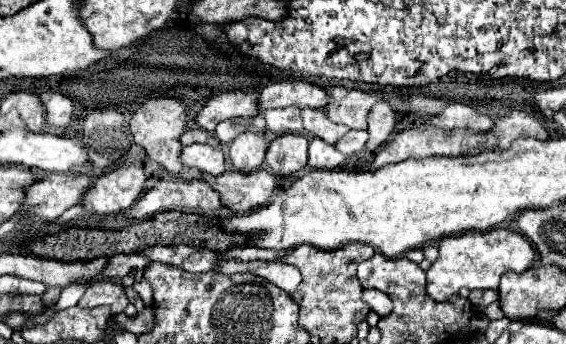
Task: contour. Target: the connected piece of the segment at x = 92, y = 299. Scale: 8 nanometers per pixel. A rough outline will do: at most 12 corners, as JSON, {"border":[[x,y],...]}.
{"border":[[95,280],[79,300],[81,308],[111,306],[111,314],[129,304],[123,286]]}

